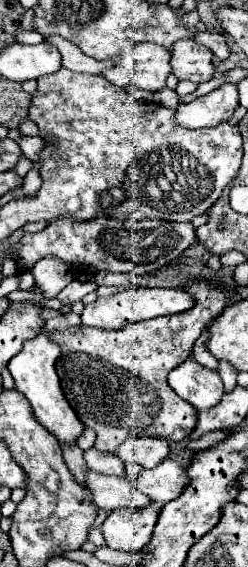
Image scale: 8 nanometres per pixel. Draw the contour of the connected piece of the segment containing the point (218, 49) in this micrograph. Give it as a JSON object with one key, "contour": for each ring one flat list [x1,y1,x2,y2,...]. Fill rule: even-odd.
{"contour":[[200,32,200,34,196,34,196,42,202,42,204,46,208,46,218,60,226,60,230,56,226,38,218,32]]}

